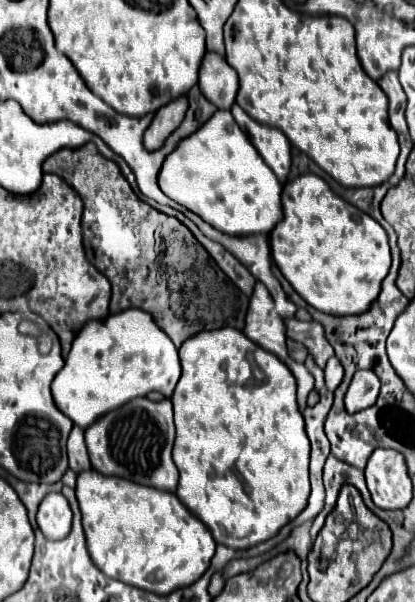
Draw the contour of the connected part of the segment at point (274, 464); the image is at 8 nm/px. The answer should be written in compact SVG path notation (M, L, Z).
M219 328L215 332L201 332L199 336L193 336L191 340L187 340L187 344L183 344L183 348L179 348L179 358L181 358L183 374L177 382L177 388L173 390L173 396L171 396L174 424L177 426L177 438L173 445L173 460L181 474L179 486L177 486L177 496L199 520L203 520L203 524L207 524L207 528L211 530L217 544L225 544L227 548L237 548L237 550L251 548L259 542L273 538L281 526L291 522L305 508L307 498L309 498L309 450L311 450L311 446L309 446L309 438L305 434L303 416L301 416L297 400L295 400L295 390L297 390L295 376L275 354L263 350L261 346L251 342L241 330L235 330L235 328Z

